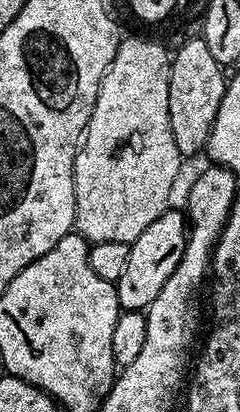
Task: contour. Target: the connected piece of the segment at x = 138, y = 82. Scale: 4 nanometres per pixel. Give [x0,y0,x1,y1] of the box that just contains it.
[75,36,181,244]

